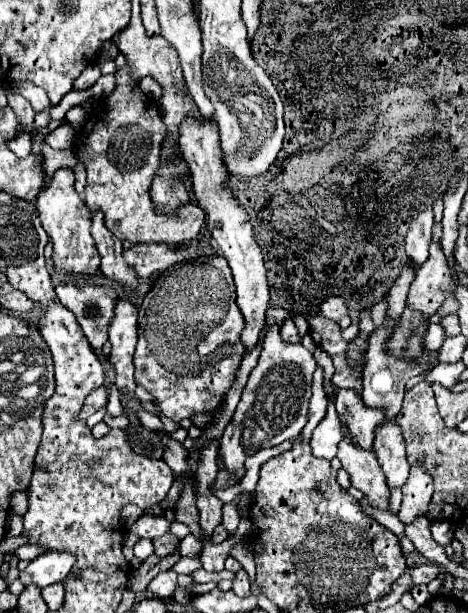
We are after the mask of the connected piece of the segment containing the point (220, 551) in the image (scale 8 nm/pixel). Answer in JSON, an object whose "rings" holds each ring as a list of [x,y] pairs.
{"rings":[[[245,515],[241,519],[237,532],[234,536],[225,540],[225,545],[214,545],[212,539],[202,539],[202,551],[200,551],[200,561],[202,567],[210,573],[214,571],[222,571],[224,569],[224,561],[228,557],[233,546],[240,541],[241,537],[252,527],[252,518]]]}

